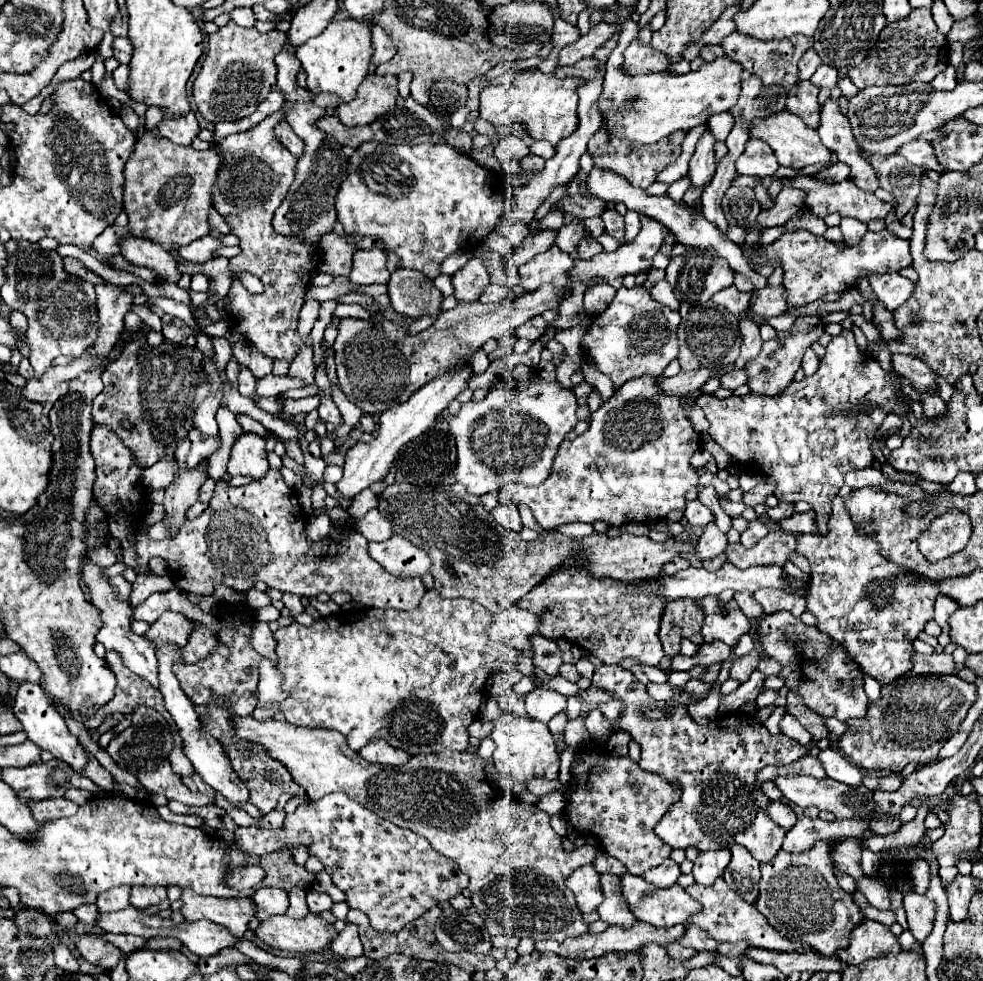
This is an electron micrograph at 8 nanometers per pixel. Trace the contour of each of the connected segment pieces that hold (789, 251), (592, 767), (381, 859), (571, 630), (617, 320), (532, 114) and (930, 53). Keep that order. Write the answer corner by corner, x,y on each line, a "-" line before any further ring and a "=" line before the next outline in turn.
796,230
792,234
782,234
774,244
762,250
768,258
780,258
784,270
784,288
788,290
790,306
806,306
828,292
846,292
858,278
872,272
898,272
910,266
910,240
896,238
888,230
866,232
864,240
856,246
838,246
828,242
824,236
816,236
808,230
=
586,744
576,750
574,754
580,760
574,760
570,766
570,788
564,792
566,796
566,808
564,818
566,822
582,836
594,836
604,852
620,860
630,874
644,874
646,870
662,864
662,860
670,854
670,846
662,842
654,834
654,826
658,820
668,812
670,804
678,800
678,788
670,782
666,782
662,776
642,770
636,762
630,760
630,756
616,756
612,754
604,744
=
342,792
326,794
320,802
306,802
298,806
296,812
284,820
282,830
262,830
248,826
238,828
234,834
236,846
246,856
262,856
280,848
290,848
294,844
310,844
310,854
324,864
324,870
332,876
332,882
346,894
346,904
350,908
362,910
370,918
370,926
380,932
398,932
438,902
450,900
468,886
468,878
458,870
458,864
436,852
422,836
416,836
406,828
398,828
392,822
370,814
370,810
364,810
358,806
358,802
346,798
=
584,556
570,558
564,566
556,568
538,586
534,586
534,590
518,602
518,608
530,610
540,618
538,630
542,636
568,640
606,664
618,664
624,656
630,656
642,664
658,666
664,658
658,628
666,608
666,598
656,594
662,582
644,578
634,582
594,578
586,562
588,560
=
634,286
634,288
620,288
610,306
602,312
602,316
594,316
588,332
582,338
582,348
586,348
588,356
596,362
598,370
604,372
612,382
614,388
620,388
626,380
642,376
642,374
654,374
660,376
664,368
678,356
678,324
680,324
680,314
670,310
668,306
656,302
650,292
644,286
=
538,68
518,70
512,82
486,86
480,92
480,116
496,128
524,122
534,140
548,140
556,146
578,128
578,86
582,86
582,82
586,80
572,76
558,78
556,74
544,74
=
914,8
906,18
888,24
880,32
880,38
874,44
874,48
868,52
868,56
856,68
848,70
848,76
852,78
852,82
860,90
868,88
868,86
904,86
910,82
930,82
936,74
946,70
946,66
948,66
948,40
946,40
946,36
938,32
928,8

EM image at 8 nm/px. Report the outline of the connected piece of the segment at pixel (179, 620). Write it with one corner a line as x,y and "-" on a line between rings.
166,612
150,626
146,638
150,638
156,646
162,646
162,642
174,642
178,646
186,646
192,628
194,622
188,616
178,612

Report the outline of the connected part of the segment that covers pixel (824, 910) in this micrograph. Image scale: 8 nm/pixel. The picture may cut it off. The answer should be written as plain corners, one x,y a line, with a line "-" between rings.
818,842
814,850
806,854
786,854
780,850
774,860
760,866
760,894
756,908
768,918
772,926
786,934
786,938
814,946
824,956
832,956
836,950
846,948
850,932
866,916
852,902
832,872
832,862
828,856
828,846

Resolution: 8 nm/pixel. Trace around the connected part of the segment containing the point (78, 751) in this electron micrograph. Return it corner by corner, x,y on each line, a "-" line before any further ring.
22,682
20,688
18,688
18,694
16,694
16,702
14,702
14,716
20,718
22,726
24,726
24,732
28,734
28,738
40,746
42,750
48,750
52,752
58,760
64,760
68,762
70,766
74,766
74,770
82,772
84,764
88,762
88,758
84,756
84,750
82,750
82,744
78,742
76,736
72,736
64,724
64,718
56,712
54,704
50,704
48,696
44,694
44,690
36,684
30,684
30,682

